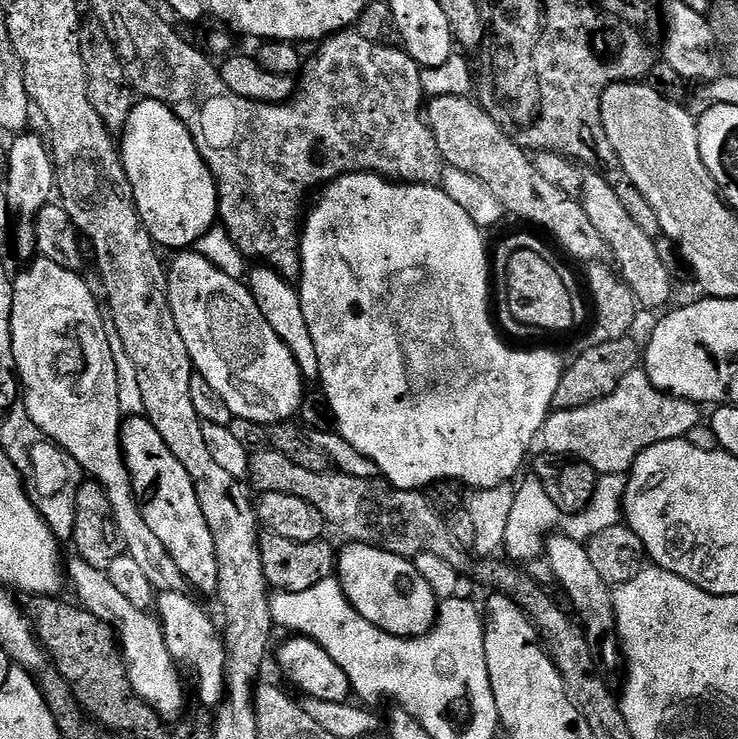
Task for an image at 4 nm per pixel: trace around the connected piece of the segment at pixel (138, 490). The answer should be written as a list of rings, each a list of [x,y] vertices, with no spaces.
[[[143,415],[129,416],[123,421],[120,429],[120,451],[124,454],[124,465],[132,479],[132,494],[136,497],[136,503],[140,505],[140,513],[144,515],[146,526],[154,530],[154,538],[158,538],[158,542],[166,546],[170,558],[177,564],[178,570],[188,584],[192,583],[200,592],[215,593],[218,558],[214,550],[214,534],[210,534],[210,526],[202,514],[194,482],[190,474],[186,474],[186,466],[178,462],[170,446],[162,440],[162,434],[158,434],[158,430]]]

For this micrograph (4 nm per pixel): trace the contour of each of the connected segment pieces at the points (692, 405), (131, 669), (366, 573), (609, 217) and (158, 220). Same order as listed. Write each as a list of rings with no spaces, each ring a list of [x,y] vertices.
[[[637,370],[626,374],[622,382],[606,398],[602,398],[593,404],[587,404],[581,408],[571,408],[565,412],[556,410],[544,421],[542,429],[542,444],[553,456],[566,456],[586,462],[598,474],[618,475],[627,473],[632,463],[642,450],[654,446],[658,442],[667,440],[682,440],[687,437],[694,426],[702,422],[701,405],[693,400],[683,400],[677,396],[669,396],[667,392],[660,392],[650,382],[650,378],[643,370]]]
[[[73,558],[69,564],[67,561],[66,576],[70,584],[76,587],[75,599],[79,606],[108,623],[119,637],[129,684],[136,696],[144,700],[165,722],[172,722],[184,708],[184,684],[180,681],[181,669],[166,646],[159,619],[151,611],[133,606],[114,587],[114,582],[110,582],[107,571],[90,566],[90,562],[79,558]]]
[[[348,542],[338,556],[338,579],[346,598],[366,622],[392,636],[425,636],[436,623],[438,599],[407,556]]]
[[[598,170],[584,172],[580,201],[592,225],[605,239],[611,255],[615,256],[620,266],[619,273],[635,294],[637,303],[643,309],[662,307],[672,294],[672,284],[670,272],[656,246],[657,241],[630,218],[617,192],[610,186],[602,172]]]
[[[141,99],[133,103],[132,113],[124,123],[122,135],[124,137],[119,137],[118,140],[120,160],[128,175],[136,199],[136,209],[140,221],[144,223],[144,229],[161,249],[188,250],[196,246],[196,243],[211,230],[212,223],[217,223],[218,201],[216,180],[200,156],[190,130],[162,102]]]

